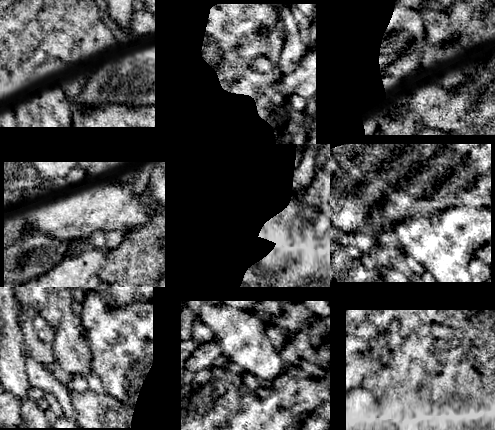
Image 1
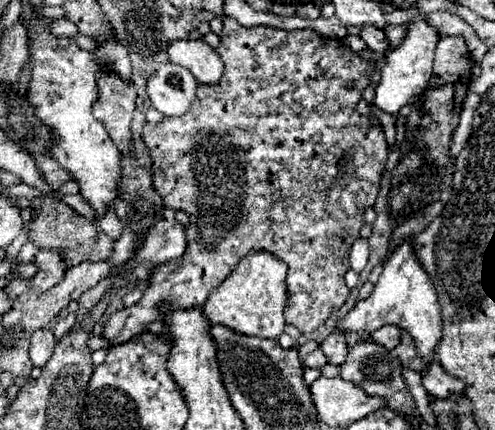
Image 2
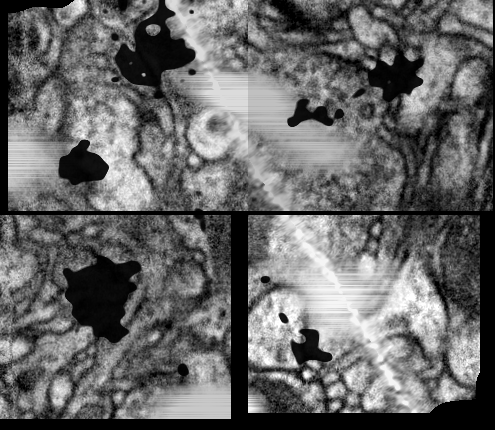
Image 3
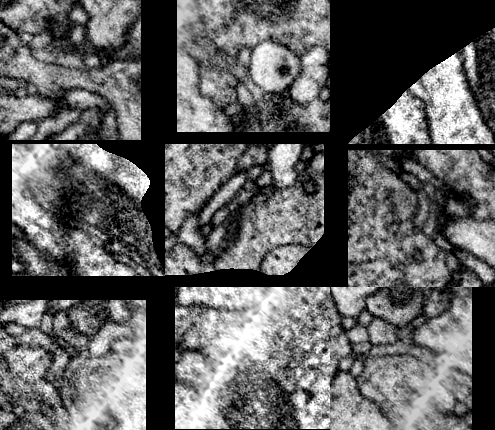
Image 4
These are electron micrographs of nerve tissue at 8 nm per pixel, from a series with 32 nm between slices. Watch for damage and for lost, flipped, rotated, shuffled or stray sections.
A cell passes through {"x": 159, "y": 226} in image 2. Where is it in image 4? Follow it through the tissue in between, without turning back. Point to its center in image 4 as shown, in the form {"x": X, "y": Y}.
{"x": 193, "y": 369}

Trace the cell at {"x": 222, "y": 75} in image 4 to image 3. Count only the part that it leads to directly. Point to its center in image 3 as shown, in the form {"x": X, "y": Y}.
{"x": 157, "y": 152}

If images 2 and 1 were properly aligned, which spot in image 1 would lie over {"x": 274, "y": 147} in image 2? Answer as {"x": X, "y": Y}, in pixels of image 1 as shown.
{"x": 449, "y": 356}

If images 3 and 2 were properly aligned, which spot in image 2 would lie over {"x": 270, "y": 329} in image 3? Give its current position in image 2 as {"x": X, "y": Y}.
{"x": 250, "y": 295}

